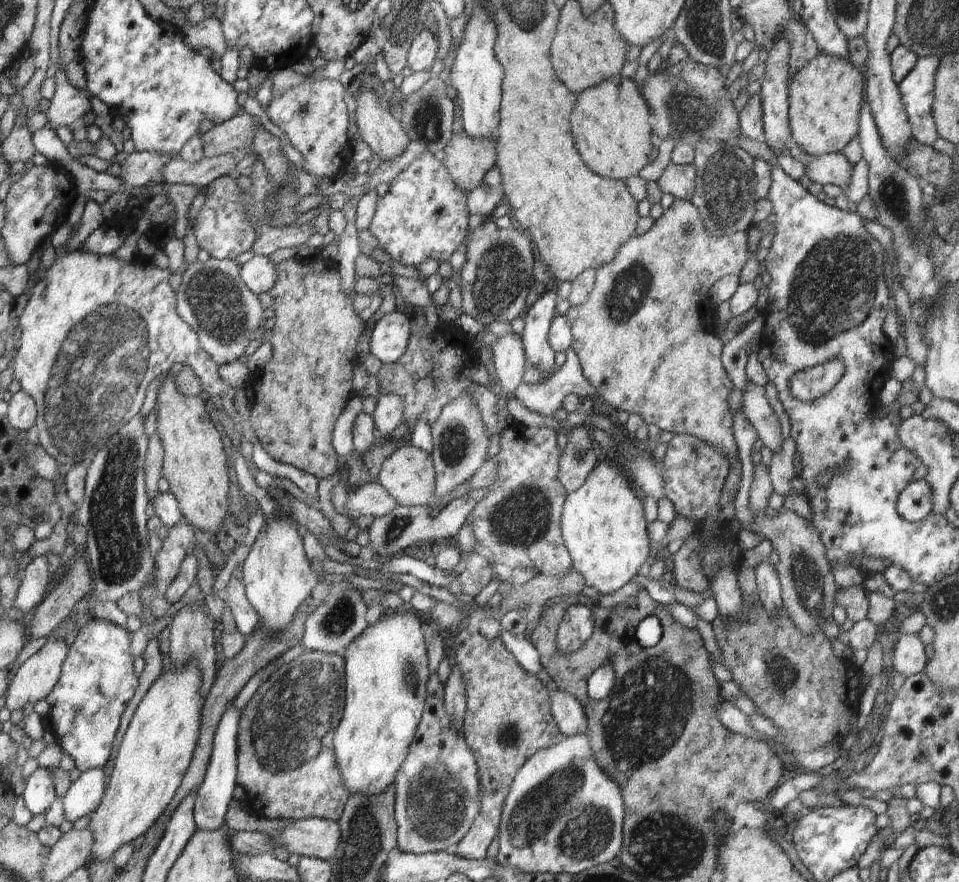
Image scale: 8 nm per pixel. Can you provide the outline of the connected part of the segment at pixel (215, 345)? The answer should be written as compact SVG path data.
M211 257L206 263L197 260L184 272L182 284L178 292L175 292L178 315L192 328L192 331L196 332L200 345L209 356L212 356L218 366L234 363L242 354L245 354L246 347L254 338L266 343L270 335L270 331L264 326L265 319L262 316L264 309L257 296L242 282L240 270L240 265L235 260L220 261Z

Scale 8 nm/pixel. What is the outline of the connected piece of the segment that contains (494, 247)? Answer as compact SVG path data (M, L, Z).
M484 219L483 226L468 230L466 263L455 282L461 288L463 313L477 323L488 326L494 322L511 323L524 315L526 298L534 283L532 241L520 228L512 225L500 229L493 219Z

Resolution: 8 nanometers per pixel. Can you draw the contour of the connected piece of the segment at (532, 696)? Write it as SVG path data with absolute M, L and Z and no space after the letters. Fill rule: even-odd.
M464 626L454 631L454 660L455 667L460 672L462 683L465 685L465 696L467 699L467 712L465 715L464 739L468 749L476 760L478 780L480 786L480 814L472 823L468 834L462 838L460 844L450 846L446 852L468 860L486 859L486 850L492 844L492 840L499 834L500 818L504 800L510 792L514 776L520 768L540 750L555 746L565 738L557 728L550 713L549 690L536 675L530 674L518 664L512 652L506 650L504 642L500 637L485 638L480 632L470 632Z

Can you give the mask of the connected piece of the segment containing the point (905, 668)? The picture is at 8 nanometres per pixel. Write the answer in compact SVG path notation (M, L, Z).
M901 635L894 650L892 672L905 679L924 672L927 666L924 648L918 635Z

